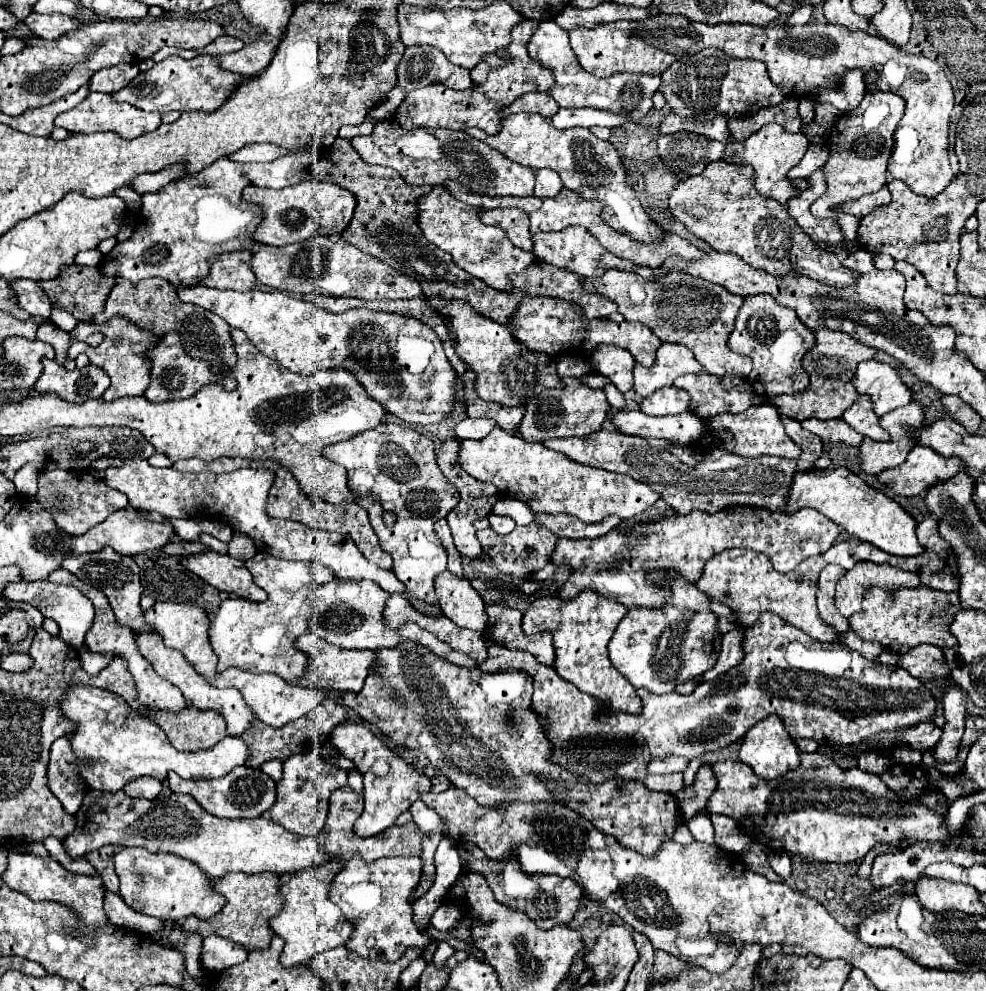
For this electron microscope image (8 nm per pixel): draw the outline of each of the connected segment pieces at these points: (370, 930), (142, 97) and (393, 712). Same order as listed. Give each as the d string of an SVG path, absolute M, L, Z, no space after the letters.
M359 853L345 861L343 871L333 879L329 897L343 911L343 915L355 925L347 941L347 949L373 961L397 961L409 947L425 949L429 939L421 935L411 917L409 895L421 879L419 857L383 857L367 863Z
M199 55L195 59L183 59L183 57L167 57L161 63L155 63L147 73L139 73L125 89L113 93L113 99L117 103L131 103L143 111L205 111L211 113L219 109L233 91L237 91L239 85L247 83L251 77L243 77L239 73L231 73L221 69L219 59L211 55Z
M411 641L401 643L399 647L393 649L381 649L379 651L379 665L373 669L373 673L365 679L365 685L359 693L345 693L343 703L353 709L361 719L377 725L387 737L391 737L391 741L395 741L397 745L409 747L409 749L417 749L423 751L429 761L455 785L461 787L463 791L467 791L477 803L481 805L497 805L501 801L557 801L553 795L549 795L549 789L545 789L545 785L541 785L537 781L537 775L541 777L553 777L559 781L577 781L577 783L589 783L583 777L573 777L573 773L569 773L567 769L561 769L559 765L553 765L549 761L549 753L553 751L553 745L549 745L537 715L529 709L529 701L531 701L531 693L533 693L533 685L529 681L529 675L521 673L521 671L503 671L503 673L481 673L481 669L463 669L463 667L455 667L451 663L447 663L445 659L439 659L435 655L431 655L427 649L421 649L419 645L413 645Z

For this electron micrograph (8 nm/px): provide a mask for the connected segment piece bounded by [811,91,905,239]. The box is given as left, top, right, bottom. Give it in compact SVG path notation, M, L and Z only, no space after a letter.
M867 93L861 105L849 113L843 113L837 123L831 127L831 145L829 145L829 161L823 167L823 175L827 181L827 191L811 205L811 213L819 219L835 217L843 229L847 239L857 237L859 219L855 215L835 213L833 207L841 205L849 199L857 199L865 193L879 191L887 183L887 159L893 149L893 131L901 121L905 111L905 99L893 93Z

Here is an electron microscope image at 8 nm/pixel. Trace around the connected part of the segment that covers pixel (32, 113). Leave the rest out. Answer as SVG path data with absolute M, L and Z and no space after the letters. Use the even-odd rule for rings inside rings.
M85 83L85 87L73 95L65 95L65 97L61 97L61 99L57 99L45 107L29 109L21 117L7 117L7 121L11 127L31 127L31 135L49 137L53 131L53 119L59 113L69 111L75 105L79 105L87 95L89 95L89 83Z

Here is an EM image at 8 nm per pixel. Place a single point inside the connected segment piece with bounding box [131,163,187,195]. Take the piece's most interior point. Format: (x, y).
(150, 182)

